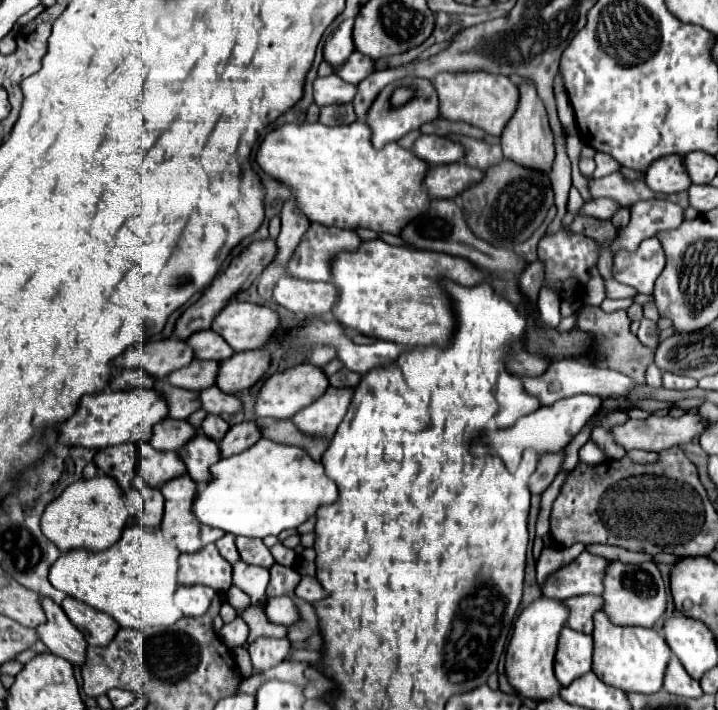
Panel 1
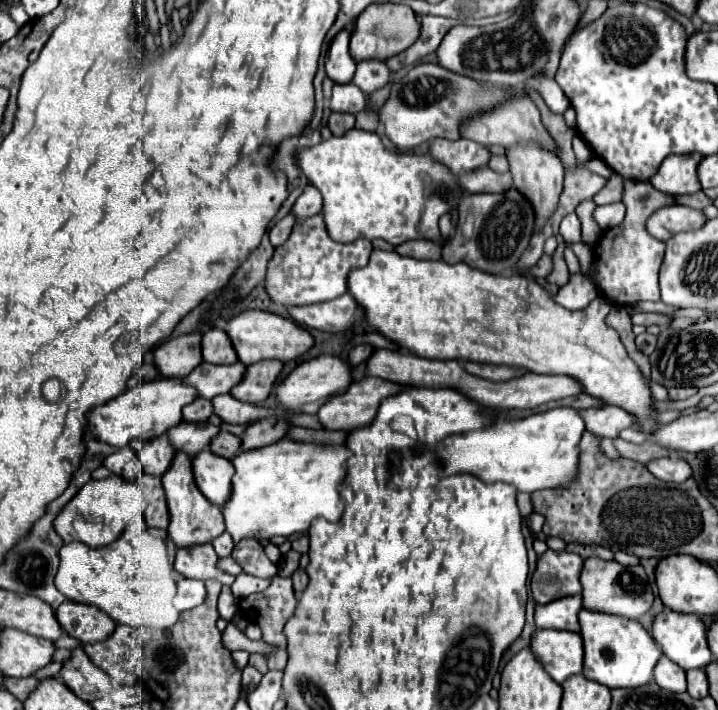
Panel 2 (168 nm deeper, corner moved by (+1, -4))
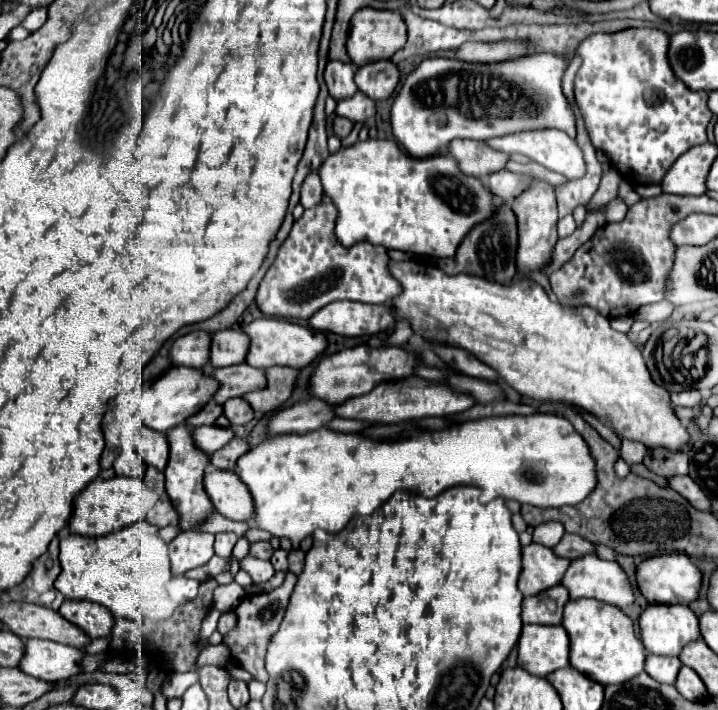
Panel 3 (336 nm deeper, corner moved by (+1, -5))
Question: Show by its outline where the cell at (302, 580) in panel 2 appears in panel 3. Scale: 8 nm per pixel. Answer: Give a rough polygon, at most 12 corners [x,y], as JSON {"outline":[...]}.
{"outline":[[302,550],[288,552],[288,570],[300,574],[304,566]]}

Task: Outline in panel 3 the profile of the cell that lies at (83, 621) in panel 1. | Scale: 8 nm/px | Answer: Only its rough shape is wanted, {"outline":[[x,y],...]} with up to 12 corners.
{"outline":[[64,600],[58,610],[90,638],[110,636],[114,616],[96,602]]}

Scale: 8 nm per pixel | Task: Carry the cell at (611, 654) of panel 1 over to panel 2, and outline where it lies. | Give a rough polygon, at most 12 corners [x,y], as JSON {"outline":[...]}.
{"outline":[[580,611],[582,675],[610,689],[654,681],[664,655],[632,619]]}

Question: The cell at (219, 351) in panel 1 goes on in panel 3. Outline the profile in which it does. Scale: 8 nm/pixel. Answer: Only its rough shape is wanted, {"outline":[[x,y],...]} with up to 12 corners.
{"outline":[[242,330],[212,334],[214,368],[242,364],[250,338]]}

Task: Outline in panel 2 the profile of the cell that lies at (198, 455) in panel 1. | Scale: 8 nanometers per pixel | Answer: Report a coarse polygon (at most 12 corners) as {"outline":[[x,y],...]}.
{"outline":[[210,449],[192,457],[198,489],[220,505],[228,497],[232,463]]}

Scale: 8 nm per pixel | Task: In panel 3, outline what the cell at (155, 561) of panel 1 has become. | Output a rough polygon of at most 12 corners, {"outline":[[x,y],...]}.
{"outline":[[136,522],[60,536],[56,588],[114,618],[166,620],[170,546]]}

